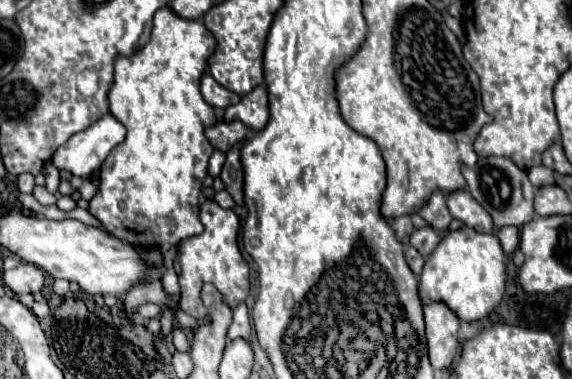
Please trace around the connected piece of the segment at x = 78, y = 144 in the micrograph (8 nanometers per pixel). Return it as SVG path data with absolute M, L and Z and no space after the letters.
M106 114L90 128L74 134L66 144L62 144L50 162L58 170L68 170L74 176L92 176L102 166L112 148L124 140L124 136L126 128L112 114Z

